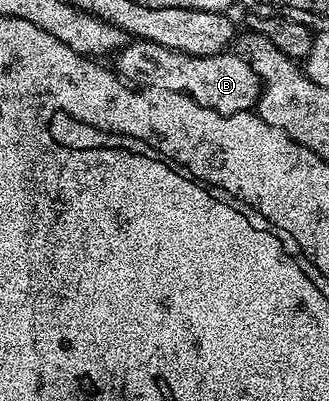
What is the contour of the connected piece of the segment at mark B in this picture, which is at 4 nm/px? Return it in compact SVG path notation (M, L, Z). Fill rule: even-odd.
M135 39L117 53L116 71L131 86L159 88L176 94L184 94L188 98L192 98L192 102L196 102L208 110L216 110L225 116L240 114L251 111L257 105L258 96L262 92L262 82L259 80L256 70L252 70L252 66L246 61L245 55L233 56L232 53L233 51L227 50L211 56L193 56L187 52L177 52L171 48L153 44L147 40Z

